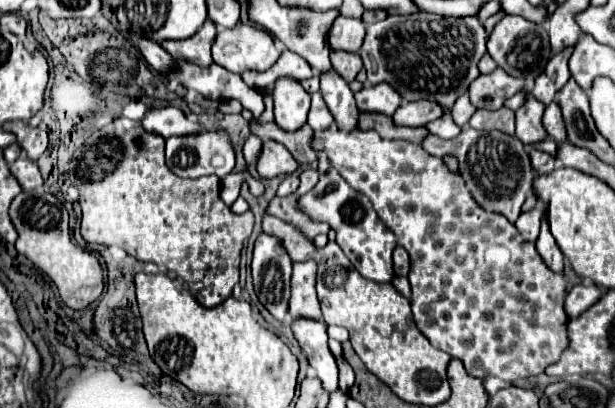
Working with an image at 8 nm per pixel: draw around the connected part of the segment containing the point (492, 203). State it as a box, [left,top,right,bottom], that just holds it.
[421,126,533,222]

